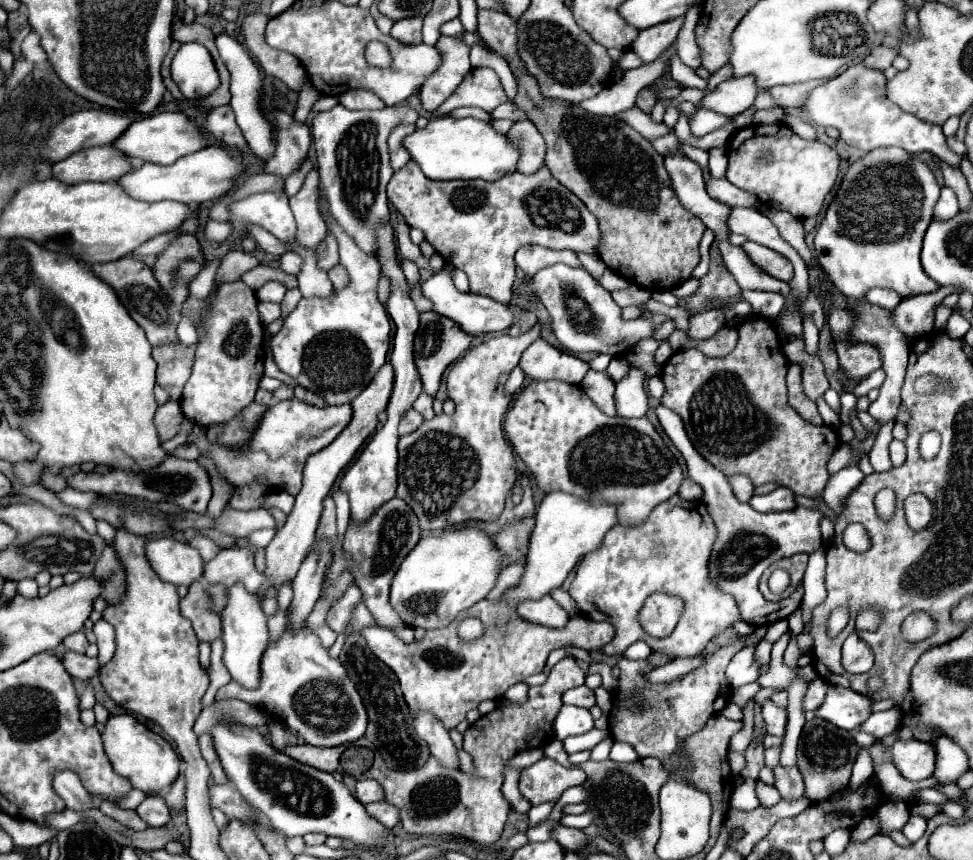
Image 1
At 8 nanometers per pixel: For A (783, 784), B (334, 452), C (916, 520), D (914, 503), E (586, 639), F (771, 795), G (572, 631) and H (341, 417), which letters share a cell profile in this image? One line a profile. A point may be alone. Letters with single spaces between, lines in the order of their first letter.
A
B
C D
E G
F
H

